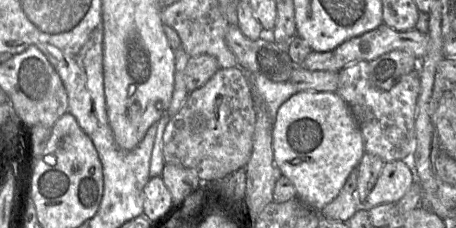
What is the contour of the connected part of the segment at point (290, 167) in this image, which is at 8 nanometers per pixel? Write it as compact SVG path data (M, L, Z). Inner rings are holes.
M300 91L292 95L279 108L273 127L273 151L274 160L281 171L281 174L287 177L295 186L297 190L297 198L305 205L320 212L327 204L332 202L340 193L348 176L355 169L358 168L363 155L365 154L364 139L360 127L354 118L348 104L336 92L319 92L319 91Z

